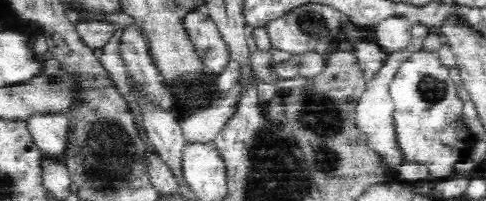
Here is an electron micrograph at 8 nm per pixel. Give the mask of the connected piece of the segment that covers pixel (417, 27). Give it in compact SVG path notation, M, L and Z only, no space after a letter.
M413 24L413 27L411 28L412 42L410 43L410 47L408 47L408 51L394 53L387 56L383 61L383 64L366 82L365 91L362 94L362 101L358 103L358 126L364 132L369 134L371 147L376 149L382 155L383 161L388 165L388 167L392 167L392 169L398 167L398 165L402 165L404 160L398 156L396 147L394 147L394 104L390 103L390 83L394 81L398 68L401 66L403 60L406 59L406 55L408 55L412 50L422 49L422 41L426 38L428 33L428 28L424 24Z

